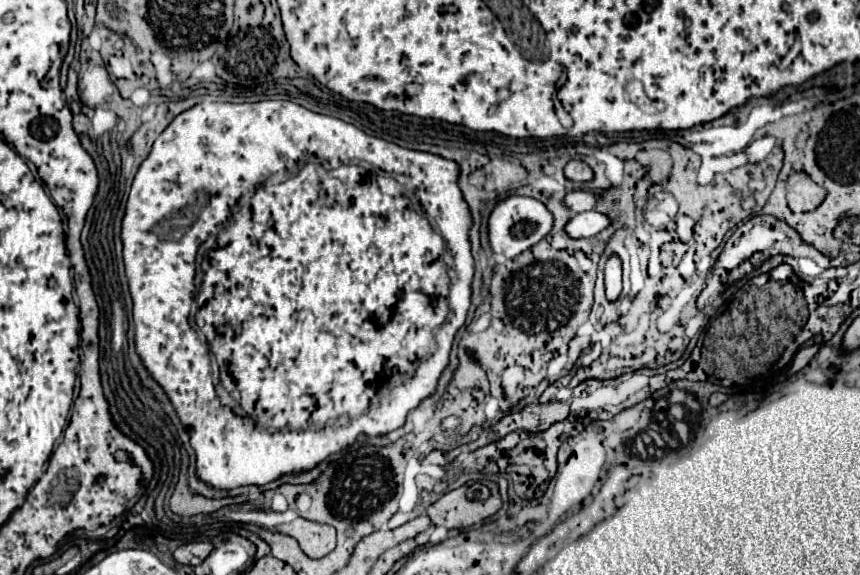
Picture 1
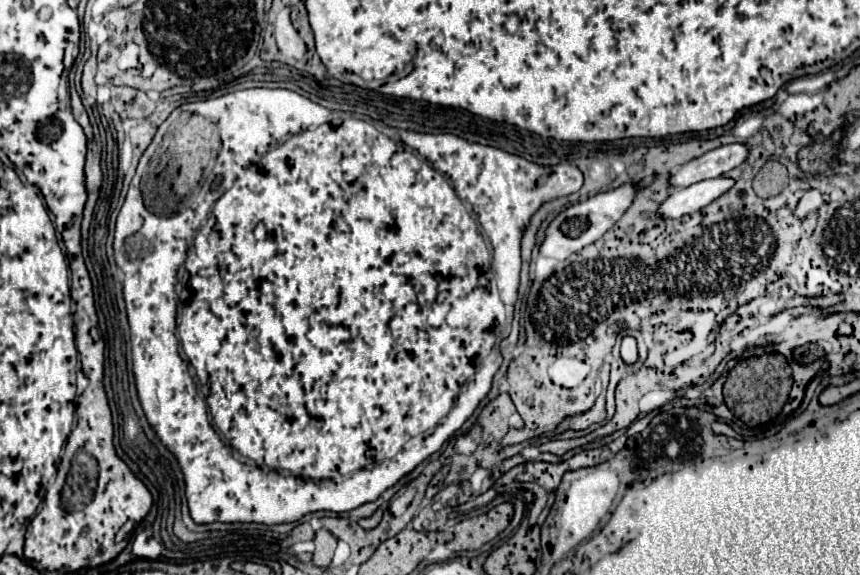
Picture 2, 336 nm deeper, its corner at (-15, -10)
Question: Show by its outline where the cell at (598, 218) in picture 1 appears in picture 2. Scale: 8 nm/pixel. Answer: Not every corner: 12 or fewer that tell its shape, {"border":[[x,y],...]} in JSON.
{"border":[[735,179],[673,189],[659,215],[681,219],[727,193]]}

